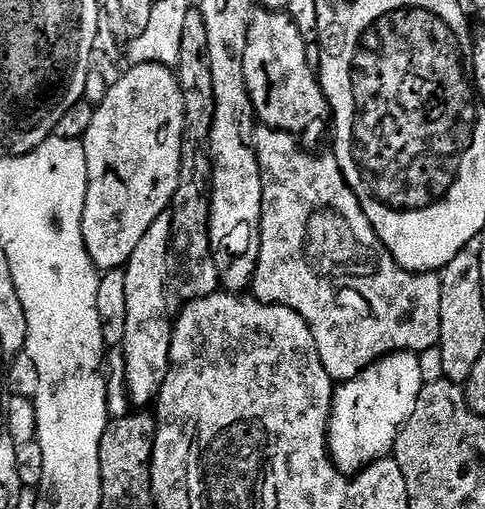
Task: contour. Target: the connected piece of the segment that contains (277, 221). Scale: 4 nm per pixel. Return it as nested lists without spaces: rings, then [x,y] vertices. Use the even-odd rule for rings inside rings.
[[[262,128],[257,131],[256,137],[252,143],[254,150],[258,154],[258,163],[262,169],[262,239],[260,240],[260,256],[258,257],[258,267],[254,273],[254,281],[252,283],[253,297],[257,298],[259,302],[266,302],[270,306],[287,306],[292,308],[298,315],[310,325],[310,331],[312,336],[316,340],[316,348],[320,352],[320,360],[324,364],[324,368],[328,372],[328,376],[333,378],[335,383],[341,384],[343,382],[350,382],[360,372],[364,372],[379,358],[384,357],[385,354],[401,354],[403,352],[409,352],[419,355],[424,350],[433,350],[437,347],[440,340],[440,288],[442,287],[442,279],[437,273],[431,272],[429,274],[416,274],[406,270],[403,266],[398,265],[395,262],[393,256],[388,252],[386,245],[381,242],[376,236],[376,232],[372,228],[372,224],[368,220],[368,216],[364,216],[362,211],[362,205],[357,196],[354,195],[354,190],[346,182],[346,177],[342,174],[342,169],[338,163],[337,158],[333,153],[326,152],[326,154],[302,154],[302,150],[298,146],[293,146],[291,135],[285,132],[278,132],[269,129]],[[348,230],[354,230],[354,238],[356,242],[360,242],[360,250],[356,248],[356,244],[348,238]],[[326,254],[326,258],[336,258],[338,256],[338,264],[340,264],[340,270],[348,270],[344,268],[346,262],[348,266],[370,266],[370,282],[356,282],[356,292],[360,292],[360,296],[364,296],[364,290],[368,290],[368,304],[364,304],[362,298],[358,298],[358,294],[350,294],[350,292],[342,292],[340,288],[340,294],[336,294],[334,288],[320,288],[320,260],[318,256]]]

